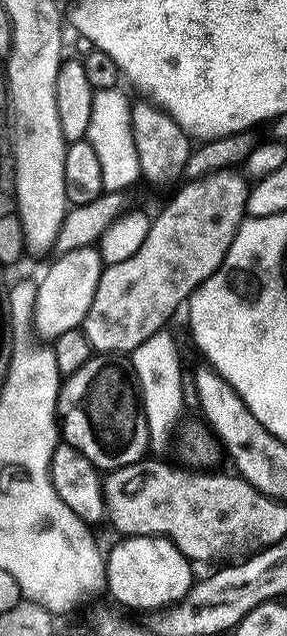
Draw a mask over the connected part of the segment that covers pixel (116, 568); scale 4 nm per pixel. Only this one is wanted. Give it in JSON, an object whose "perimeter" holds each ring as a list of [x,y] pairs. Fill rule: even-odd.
{"perimeter":[[[127,536],[118,541],[118,544],[107,552],[105,584],[110,588],[110,594],[123,607],[138,608],[141,612],[149,612],[152,608],[161,610],[166,606],[179,603],[192,590],[195,583],[194,565],[169,540],[163,539],[162,536]]]}

